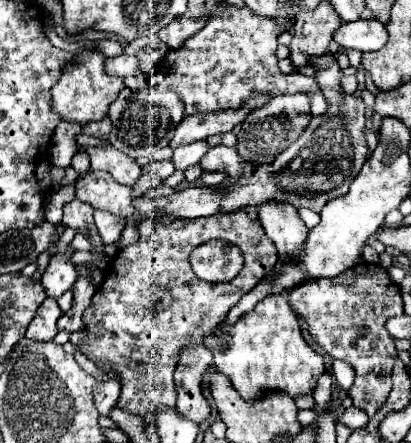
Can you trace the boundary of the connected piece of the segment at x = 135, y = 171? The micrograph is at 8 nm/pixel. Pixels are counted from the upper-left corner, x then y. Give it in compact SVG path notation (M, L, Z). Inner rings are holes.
M102 140L100 146L86 146L86 152L92 162L92 170L106 170L120 184L136 184L140 176L140 166L134 158L126 156L118 148L110 144L110 140Z

